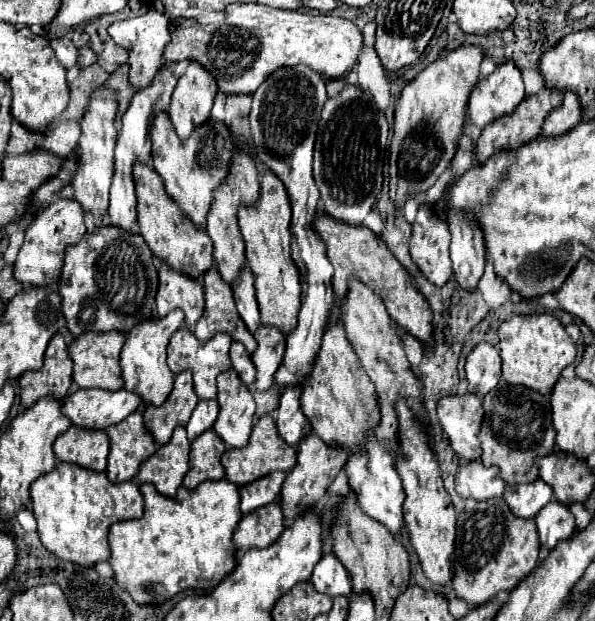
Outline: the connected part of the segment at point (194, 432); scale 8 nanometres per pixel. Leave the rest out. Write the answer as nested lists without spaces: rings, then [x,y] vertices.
[[[199,400],[197,408],[193,410],[193,416],[187,424],[187,434],[189,434],[189,440],[193,442],[197,436],[201,436],[205,430],[213,428],[215,420],[217,420],[217,414],[219,414],[219,404],[217,400]]]

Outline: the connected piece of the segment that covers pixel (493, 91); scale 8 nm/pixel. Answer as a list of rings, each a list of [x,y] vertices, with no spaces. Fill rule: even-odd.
[[[513,60],[497,64],[497,68],[483,80],[479,80],[469,96],[469,120],[485,128],[495,118],[513,112],[525,98],[521,72]]]

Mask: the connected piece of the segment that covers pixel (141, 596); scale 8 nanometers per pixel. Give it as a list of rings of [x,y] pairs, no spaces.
[[[225,478],[217,482],[207,480],[193,490],[179,488],[177,502],[169,496],[161,496],[153,484],[141,484],[139,490],[145,498],[145,514],[137,520],[115,522],[109,528],[109,564],[115,572],[117,584],[121,584],[137,604],[161,604],[189,588],[211,592],[235,568],[235,546],[231,536],[241,520],[239,488]]]

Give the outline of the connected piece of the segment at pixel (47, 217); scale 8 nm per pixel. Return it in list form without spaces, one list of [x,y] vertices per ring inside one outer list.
[[[55,198],[49,206],[45,206],[29,224],[25,230],[25,242],[17,254],[17,260],[13,264],[15,278],[23,284],[31,286],[49,286],[57,284],[61,266],[63,266],[63,256],[65,248],[69,244],[77,244],[85,234],[85,224],[83,224],[83,208],[75,200],[67,198]]]

